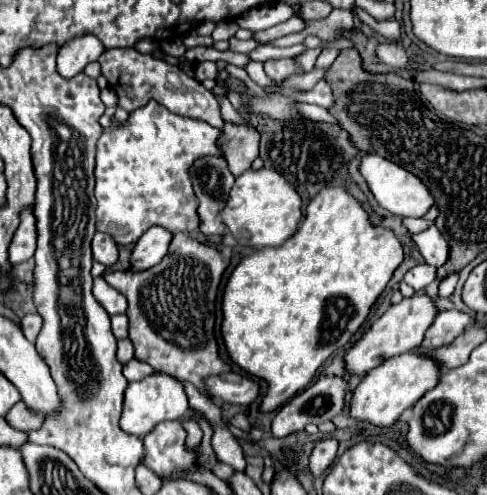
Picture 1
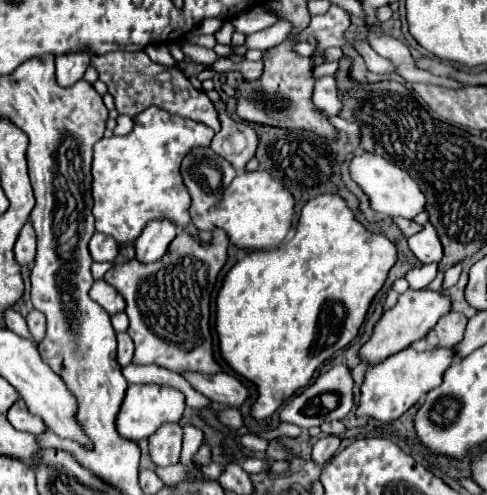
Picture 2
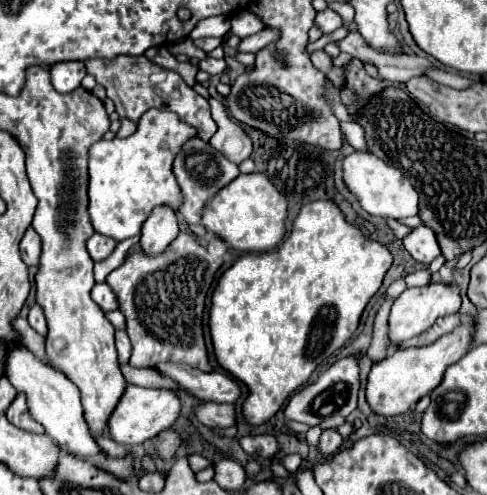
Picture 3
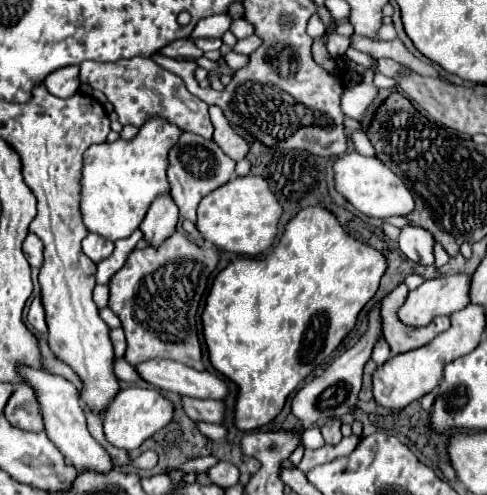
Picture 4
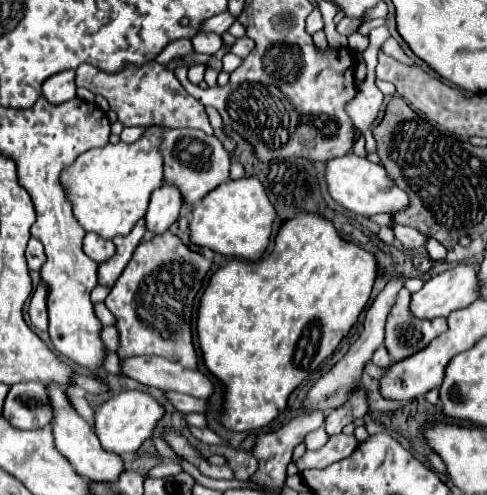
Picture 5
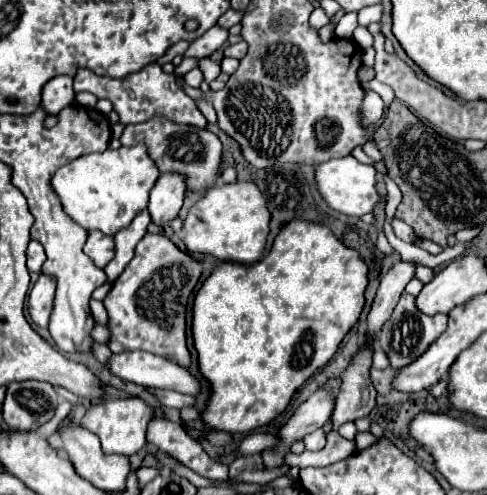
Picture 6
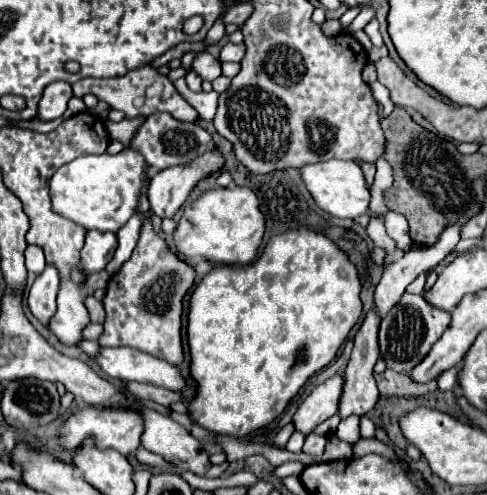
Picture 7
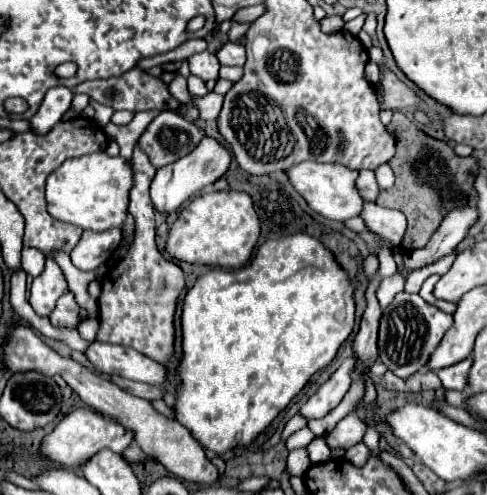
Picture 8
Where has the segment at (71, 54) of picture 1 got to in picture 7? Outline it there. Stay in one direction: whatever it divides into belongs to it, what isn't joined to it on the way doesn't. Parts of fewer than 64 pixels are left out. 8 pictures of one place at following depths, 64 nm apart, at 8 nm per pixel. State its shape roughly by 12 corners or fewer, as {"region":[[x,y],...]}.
{"region":[[52,82],[40,100],[38,118],[56,120],[66,112],[72,88]]}

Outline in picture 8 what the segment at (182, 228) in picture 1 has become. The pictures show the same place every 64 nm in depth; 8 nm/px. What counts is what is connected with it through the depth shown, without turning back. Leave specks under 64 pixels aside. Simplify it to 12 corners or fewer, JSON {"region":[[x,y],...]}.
{"region":[[106,152],[46,178],[48,212],[82,230],[126,220],[132,166]]}

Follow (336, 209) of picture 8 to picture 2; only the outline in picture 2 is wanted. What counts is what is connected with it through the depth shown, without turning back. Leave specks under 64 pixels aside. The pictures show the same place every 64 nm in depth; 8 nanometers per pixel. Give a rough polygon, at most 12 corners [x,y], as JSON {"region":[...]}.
{"region":[[358,152],[350,176],[370,208],[414,218],[426,198],[402,168]]}

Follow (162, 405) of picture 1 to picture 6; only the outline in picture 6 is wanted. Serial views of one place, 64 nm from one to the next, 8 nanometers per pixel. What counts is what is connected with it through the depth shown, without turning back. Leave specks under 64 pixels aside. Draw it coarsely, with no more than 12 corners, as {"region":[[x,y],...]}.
{"region":[[140,398],[94,404],[78,424],[106,454],[136,454],[154,410]]}

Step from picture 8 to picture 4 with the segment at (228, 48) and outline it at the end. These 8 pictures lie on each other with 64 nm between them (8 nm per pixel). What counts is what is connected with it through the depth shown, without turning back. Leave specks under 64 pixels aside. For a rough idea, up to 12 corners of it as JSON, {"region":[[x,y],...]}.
{"region":[[258,36],[238,40],[232,50],[252,54],[262,44]]}

